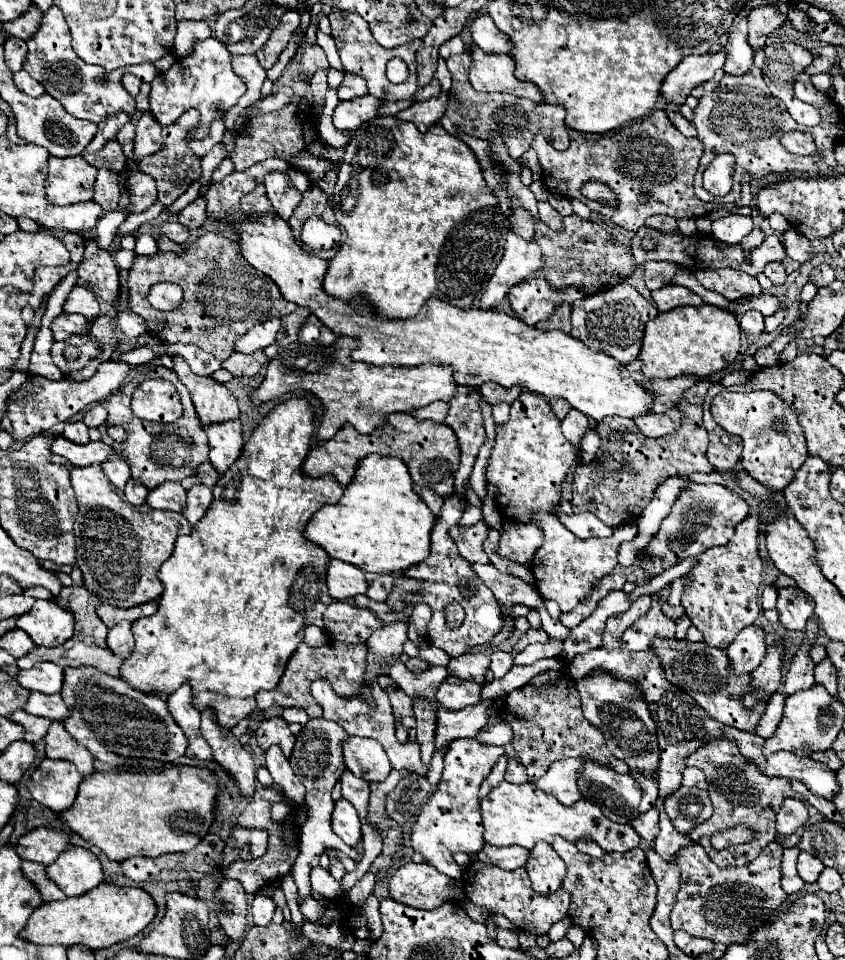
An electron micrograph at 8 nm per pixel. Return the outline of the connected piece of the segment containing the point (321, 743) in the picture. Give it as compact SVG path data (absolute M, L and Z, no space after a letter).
M311 718L303 730L297 734L297 742L291 754L291 768L293 772L297 772L299 780L303 780L303 786L307 788L307 798L305 798L305 806L307 806L307 818L301 826L301 836L299 836L299 848L301 854L291 870L291 876L297 884L299 890L299 902L303 902L305 898L311 896L311 884L309 884L309 874L315 866L319 866L319 856L329 850L341 850L341 852L354 859L359 853L352 847L343 844L337 834L331 830L331 812L333 812L333 798L331 798L331 788L335 786L335 782L339 780L339 776L345 770L343 764L343 752L341 746L343 742L349 738L349 734L335 722L329 722L325 718Z

